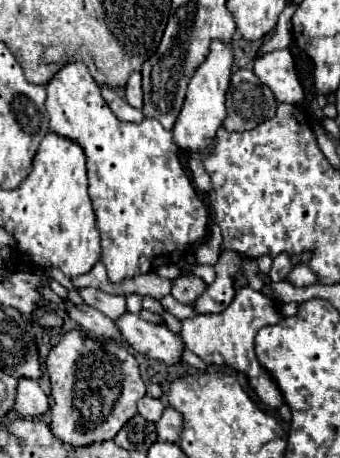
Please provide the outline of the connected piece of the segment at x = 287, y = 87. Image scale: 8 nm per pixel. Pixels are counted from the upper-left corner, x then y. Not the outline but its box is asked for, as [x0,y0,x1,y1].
[254,49,304,105]

